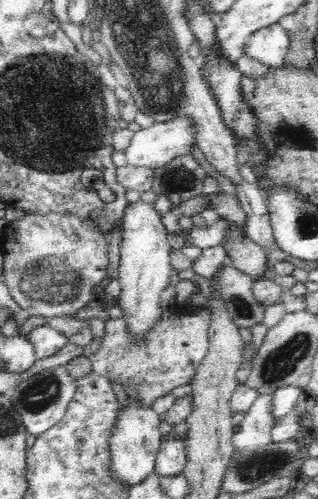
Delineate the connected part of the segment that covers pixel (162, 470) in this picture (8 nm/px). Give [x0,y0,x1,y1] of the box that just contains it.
[155,433,187,477]

